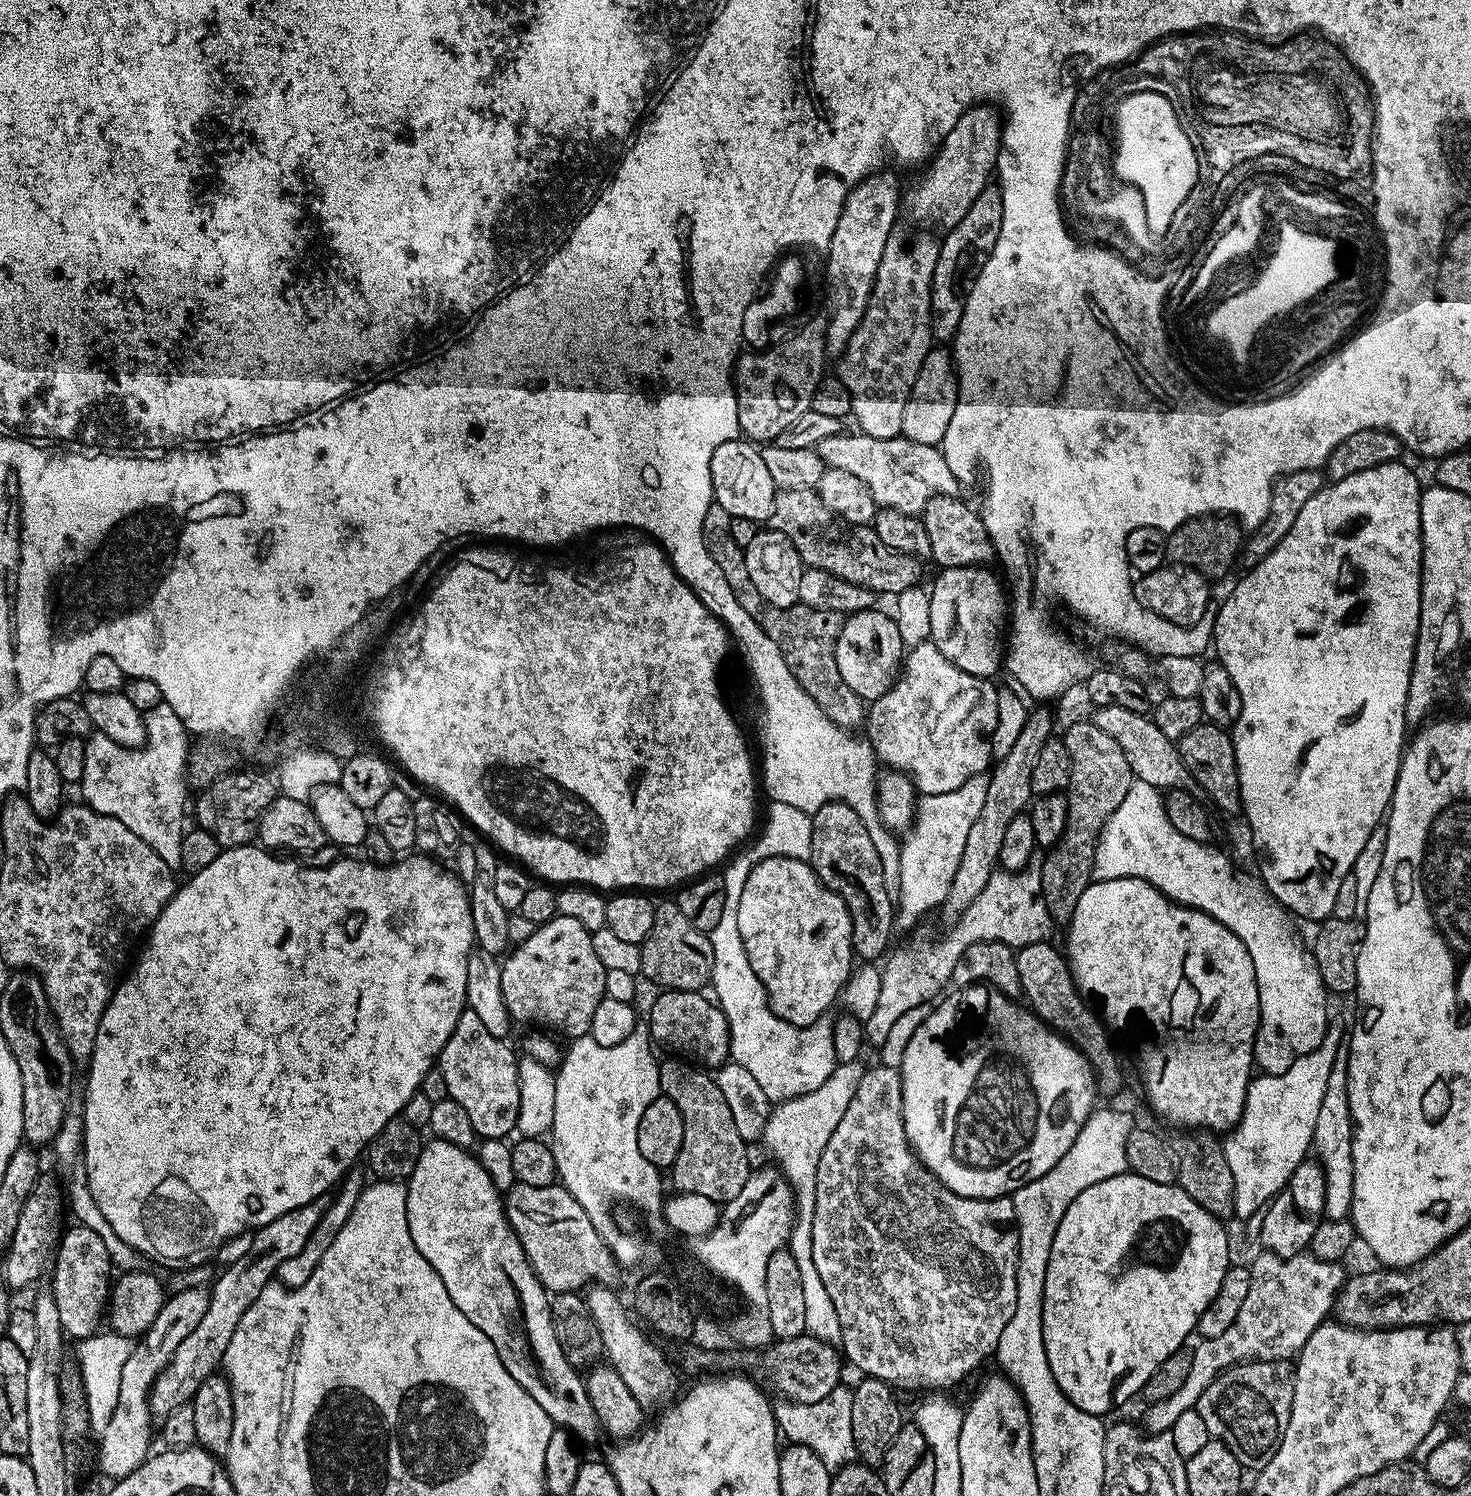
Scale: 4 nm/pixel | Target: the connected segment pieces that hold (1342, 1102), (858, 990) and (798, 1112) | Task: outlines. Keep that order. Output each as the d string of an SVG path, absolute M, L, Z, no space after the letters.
M1338 1046L1338 1054L1334 1054L1334 1067L1330 1069L1330 1078L1326 1081L1326 1094L1322 1097L1322 1106L1318 1109L1318 1123L1314 1126L1312 1139L1315 1159L1324 1168L1324 1214L1329 1220L1347 1220L1352 1211L1354 1198L1354 1150L1352 1149L1352 1115L1350 1114L1350 1098L1348 1097L1348 1046Z
M1033 862L1020 872L992 872L982 892L953 924L944 936L928 943L922 955L912 946L893 949L883 961L882 976L874 964L862 964L853 971L844 986L842 1002L844 1000L851 1015L864 1022L865 1041L869 1047L882 1047L898 1020L932 998L937 999L944 986L951 983L959 958L972 944L997 940L1007 948L1019 950L1034 942L1053 939L1054 921L1042 894L1039 863Z
M859 1059L845 1064L837 1063L830 1078L826 1078L826 1082L818 1086L818 1090L810 1090L810 1094L802 1094L793 1100L777 1103L769 1111L762 1129L762 1144L768 1147L768 1152L776 1159L777 1166L784 1171L781 1172L783 1179L788 1181L788 1187L792 1189L794 1197L794 1223L786 1241L786 1248L791 1252L798 1266L798 1274L802 1278L802 1295L806 1301L804 1331L807 1335L833 1346L840 1344L842 1326L838 1326L834 1302L830 1302L830 1294L826 1294L826 1286L822 1286L822 1278L818 1278L812 1249L816 1171L822 1158L822 1150L826 1150L826 1142L830 1142L830 1134L838 1130L842 1114L846 1114L846 1106L850 1106L854 1093L858 1091L858 1082L862 1082L866 1068L861 1064Z

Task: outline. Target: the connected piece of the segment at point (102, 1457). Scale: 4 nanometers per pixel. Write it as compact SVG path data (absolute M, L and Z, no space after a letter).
M184 1288L176 1297L165 1299L162 1310L158 1318L148 1328L143 1336L135 1341L130 1358L122 1366L122 1378L118 1388L118 1402L114 1406L114 1414L110 1418L110 1426L106 1426L103 1432L98 1436L98 1468L105 1472L111 1478L128 1476L138 1466L142 1466L150 1455L148 1447L152 1444L152 1423L154 1417L151 1412L151 1406L148 1405L148 1396L151 1394L152 1384L158 1378L163 1368L170 1362L174 1352L191 1333L195 1326L205 1317L208 1304L209 1289L204 1288Z

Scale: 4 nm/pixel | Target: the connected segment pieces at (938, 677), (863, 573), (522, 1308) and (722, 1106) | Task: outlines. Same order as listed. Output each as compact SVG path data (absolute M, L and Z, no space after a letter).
M934 643L911 645L896 683L866 708L866 739L877 761L912 777L920 796L950 794L970 778L987 773L994 760L988 739L1000 720L1000 700L992 683L954 666Z
M811 488L777 491L774 510L766 524L771 531L786 534L786 538L794 542L805 566L821 568L846 582L870 588L877 594L895 594L921 583L921 561L917 557L886 546L871 525L855 525L846 534L847 529L842 527L841 521L828 511L828 507L820 501L820 495Z
M432 1138L429 1141L429 1144L427 1141L421 1147L418 1154L418 1166L414 1166L414 1174L410 1174L410 1178L406 1182L408 1190L406 1194L406 1222L410 1226L410 1238L414 1242L414 1246L418 1246L418 1254L422 1254L422 1258L426 1258L426 1262L430 1262L430 1266L434 1266L436 1279L442 1282L442 1286L446 1286L446 1294L450 1294L450 1302L454 1302L454 1306L458 1306L458 1310L462 1310L462 1314L466 1314L466 1318L470 1318L470 1322L474 1322L474 1326L478 1326L478 1330L482 1330L482 1334L486 1334L486 1338L490 1338L490 1342L494 1342L494 1350L498 1350L498 1358L502 1358L502 1366L506 1366L506 1370L510 1370L510 1378L514 1378L514 1382L518 1382L518 1386L522 1386L526 1390L526 1394L530 1394L530 1398L534 1398L534 1402L538 1402L538 1406L542 1406L542 1410L546 1410L553 1425L567 1428L573 1437L579 1438L581 1441L583 1441L582 1439L592 1440L596 1435L599 1437L602 1429L596 1420L596 1411L590 1406L590 1398L584 1389L581 1373L572 1368L570 1362L562 1354L561 1347L558 1346L557 1335L554 1334L554 1324L551 1321L549 1293L534 1274L534 1270L522 1250L522 1242L518 1242L518 1238L510 1226L508 1216L504 1212L502 1193L494 1186L490 1174L486 1174L479 1159L469 1149L459 1148L445 1140Z
M668 1059L672 1060L660 1064L660 1090L678 1106L684 1119L682 1150L678 1150L678 1158L670 1169L672 1188L677 1193L702 1194L717 1202L733 1200L750 1175L749 1145L738 1134L734 1114L730 1114L730 1106L726 1106L726 1098L722 1098L715 1079L683 1059Z

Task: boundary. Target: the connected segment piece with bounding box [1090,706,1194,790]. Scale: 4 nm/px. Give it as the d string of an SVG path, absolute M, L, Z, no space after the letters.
M1102 706L1093 713L1090 716L1092 724L1098 726L1098 730L1110 734L1110 738L1122 746L1122 754L1126 754L1126 762L1130 762L1130 770L1135 779L1150 782L1150 786L1161 790L1193 787L1193 778L1182 762L1177 741L1166 738L1166 734L1158 730L1151 715L1125 710L1123 706Z

